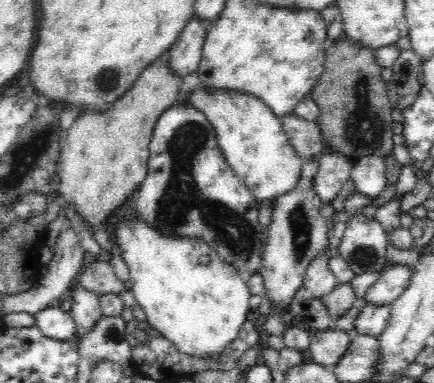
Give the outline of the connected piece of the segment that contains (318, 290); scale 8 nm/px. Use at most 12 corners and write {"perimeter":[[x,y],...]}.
{"perimeter":[[327,254],[307,264],[303,283],[313,296],[328,294],[338,282]]}

